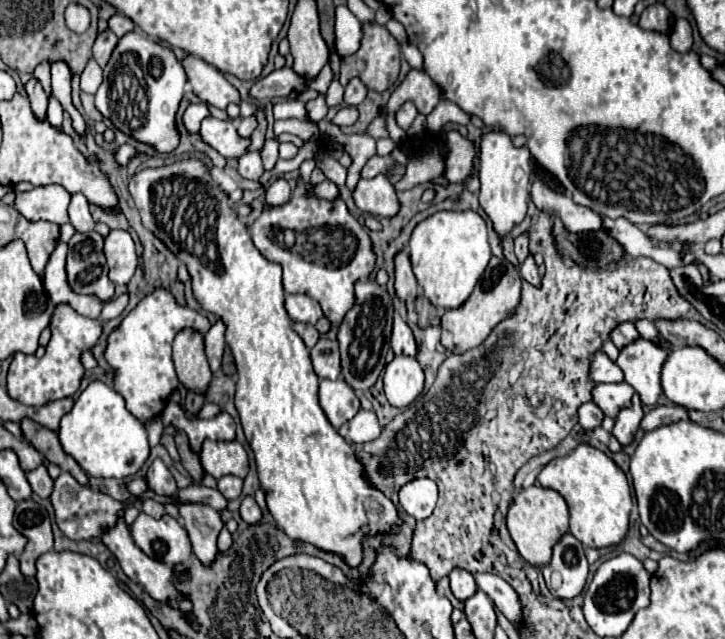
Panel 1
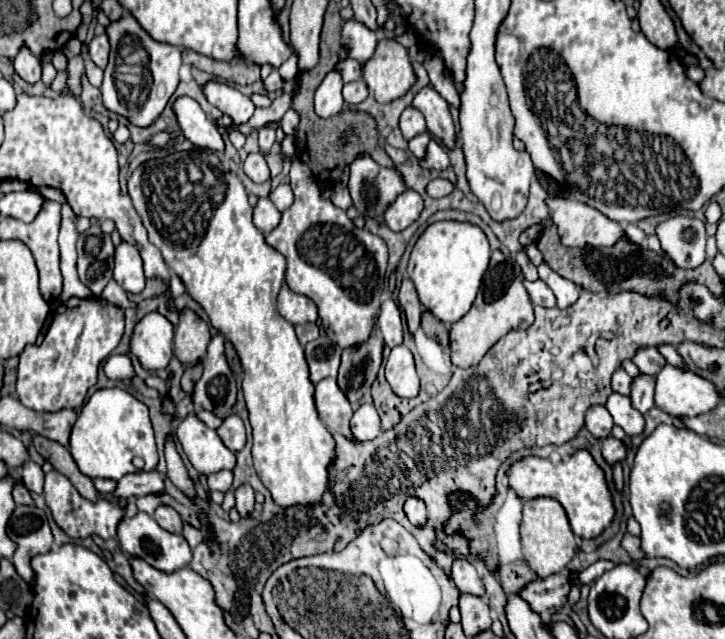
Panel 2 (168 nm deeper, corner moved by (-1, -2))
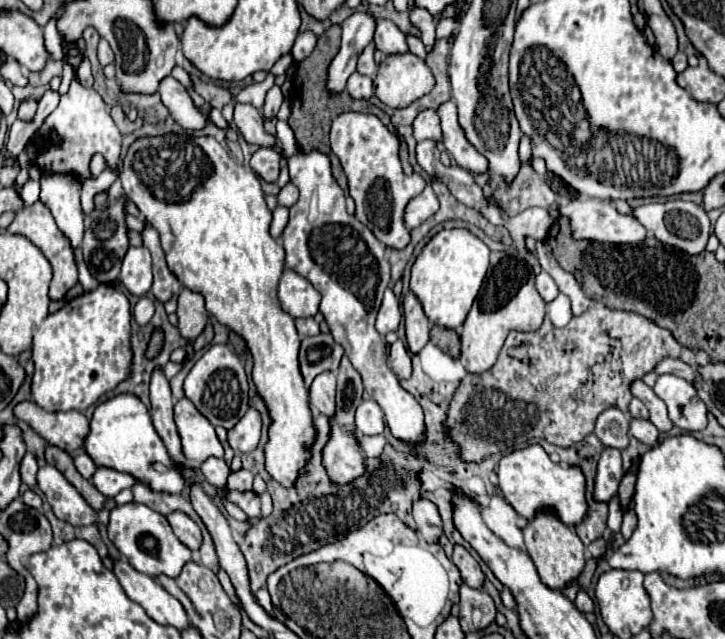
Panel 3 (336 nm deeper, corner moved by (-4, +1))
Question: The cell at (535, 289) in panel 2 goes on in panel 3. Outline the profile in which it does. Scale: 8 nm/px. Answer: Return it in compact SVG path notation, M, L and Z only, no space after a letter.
M559 293L551 303L547 303L547 315L555 327L565 327L569 323L569 319L573 317L569 297Z

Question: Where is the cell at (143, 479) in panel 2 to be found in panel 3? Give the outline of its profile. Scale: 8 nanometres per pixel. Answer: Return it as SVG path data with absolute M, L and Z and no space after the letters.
M97 467L93 475L93 485L105 495L105 497L115 497L123 489L131 489L137 483L137 479L129 473L119 473L115 469L107 467Z

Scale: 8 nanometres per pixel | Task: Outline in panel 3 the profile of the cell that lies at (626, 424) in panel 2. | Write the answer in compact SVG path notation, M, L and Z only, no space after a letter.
M637 417L631 419L631 423L629 423L629 433L631 433L635 439L639 439L641 443L647 443L647 445L653 445L653 443L657 441L657 435L659 435L657 427L655 427L649 419L637 419Z

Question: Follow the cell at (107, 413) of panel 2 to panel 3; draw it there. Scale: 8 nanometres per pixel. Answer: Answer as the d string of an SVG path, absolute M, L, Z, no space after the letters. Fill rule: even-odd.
M121 393L121 395L115 395L113 399L99 403L93 411L93 417L89 423L89 433L83 441L83 449L97 467L109 467L115 471L129 473L135 479L149 483L155 491L181 493L185 487L180 470L171 463L163 441L159 439L159 435L153 429L151 415L137 395ZM155 461L163 463L167 467L167 471L157 473L151 467L151 463L155 463Z

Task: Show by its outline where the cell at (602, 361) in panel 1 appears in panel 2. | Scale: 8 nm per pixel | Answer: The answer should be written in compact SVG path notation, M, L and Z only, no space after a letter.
M618 370L616 374L614 374L614 380L612 380L612 388L614 388L614 392L618 392L618 394L630 394L630 386L632 386L632 378L626 374L626 370Z

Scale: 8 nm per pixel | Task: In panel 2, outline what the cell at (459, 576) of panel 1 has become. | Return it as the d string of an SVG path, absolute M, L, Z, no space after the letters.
M456 558L452 564L452 574L450 578L454 580L456 588L462 594L474 594L474 596L484 596L484 584L476 572L476 568L466 560L466 558Z

